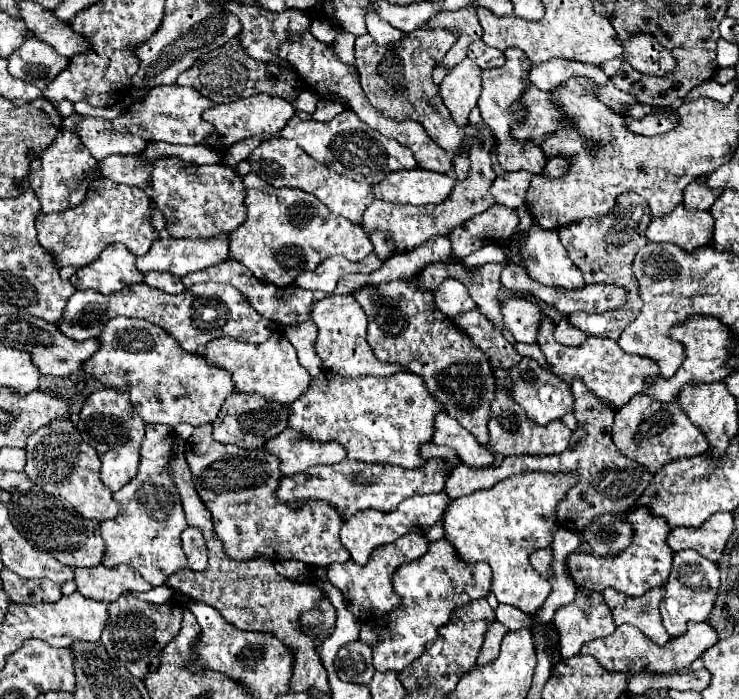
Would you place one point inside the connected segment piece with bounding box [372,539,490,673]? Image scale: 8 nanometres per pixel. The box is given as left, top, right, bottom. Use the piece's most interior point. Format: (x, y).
(430, 588)

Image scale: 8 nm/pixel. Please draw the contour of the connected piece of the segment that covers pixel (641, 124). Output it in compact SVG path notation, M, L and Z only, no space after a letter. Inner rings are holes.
M677 99L672 104L672 115L670 117L664 117L664 115L652 115L652 117L644 117L640 121L626 121L628 123L628 129L634 129L634 133L640 133L640 135L658 135L658 133L664 133L664 131L670 131L674 129L676 125L676 113L681 105L681 99Z

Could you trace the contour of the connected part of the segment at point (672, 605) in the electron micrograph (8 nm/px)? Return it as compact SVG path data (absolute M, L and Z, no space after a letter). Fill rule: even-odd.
M692 549L674 553L672 573L666 583L666 595L664 595L664 601L660 603L660 615L670 637L678 637L680 633L684 633L688 621L704 621L708 617L716 601L718 587L720 587L720 571L716 563L700 557Z

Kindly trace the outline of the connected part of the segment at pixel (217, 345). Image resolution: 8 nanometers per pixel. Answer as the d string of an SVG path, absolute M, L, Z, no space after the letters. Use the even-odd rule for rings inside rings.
M274 333L266 343L252 345L242 343L230 337L214 339L206 345L206 361L212 367L220 367L232 373L232 383L236 393L258 393L266 401L276 401L280 405L288 405L302 397L312 383L310 373L300 365L296 357L296 349L292 343L282 335Z

